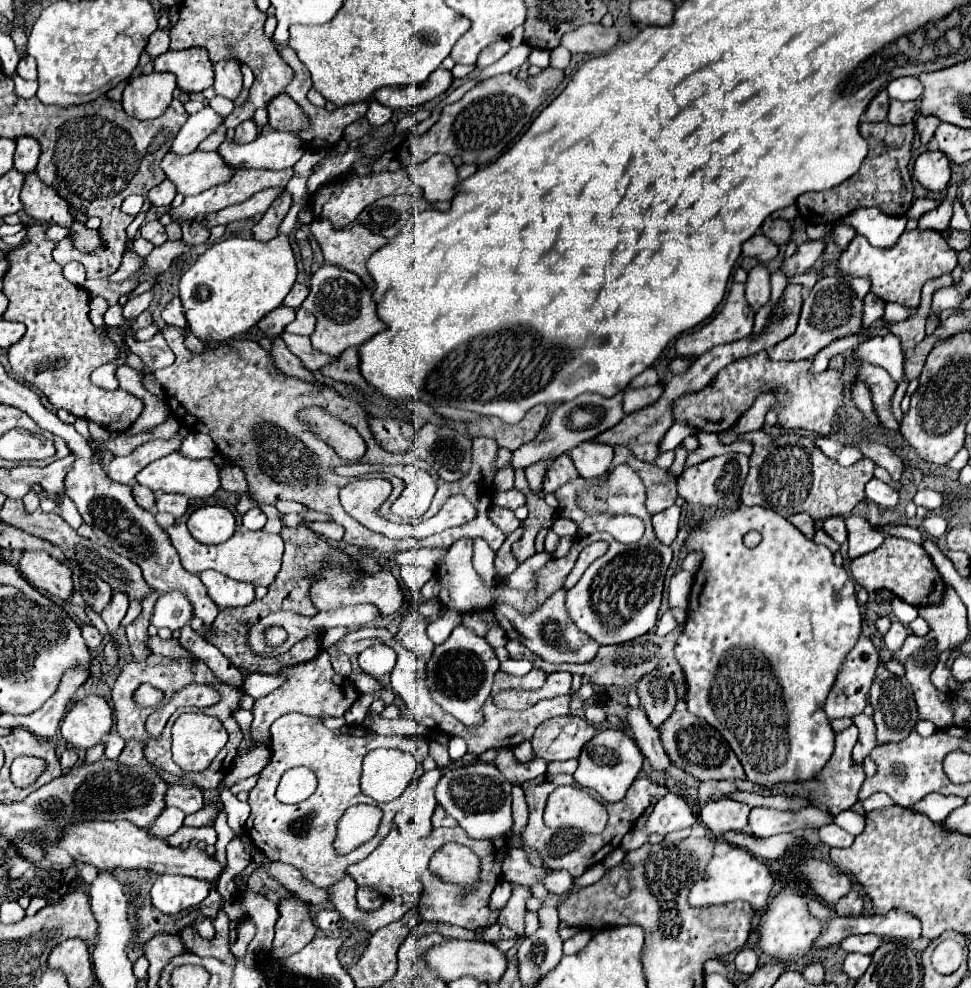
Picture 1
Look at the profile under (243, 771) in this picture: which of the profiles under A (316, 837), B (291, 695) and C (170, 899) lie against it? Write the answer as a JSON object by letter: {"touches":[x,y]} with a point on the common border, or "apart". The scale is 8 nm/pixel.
{"A":{"touches":[267,761]},"B":{"touches":[259,746]},"C":"apart"}

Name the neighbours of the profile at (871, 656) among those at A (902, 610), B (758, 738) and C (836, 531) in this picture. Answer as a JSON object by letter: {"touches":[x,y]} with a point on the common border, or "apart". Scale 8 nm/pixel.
{"A":"apart","B":{"touches":[836,677]},"C":"apart"}

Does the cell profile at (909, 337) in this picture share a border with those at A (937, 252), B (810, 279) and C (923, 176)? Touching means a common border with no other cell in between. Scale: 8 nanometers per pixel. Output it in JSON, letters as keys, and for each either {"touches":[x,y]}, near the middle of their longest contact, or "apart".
{"A":{"touches":[928,281]},"B":"apart","C":"apart"}

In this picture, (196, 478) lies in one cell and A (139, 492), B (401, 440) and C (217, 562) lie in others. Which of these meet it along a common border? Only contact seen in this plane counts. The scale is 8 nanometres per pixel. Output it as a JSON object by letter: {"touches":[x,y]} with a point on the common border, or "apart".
{"A":{"touches":[145,486]},"B":"apart","C":"apart"}

